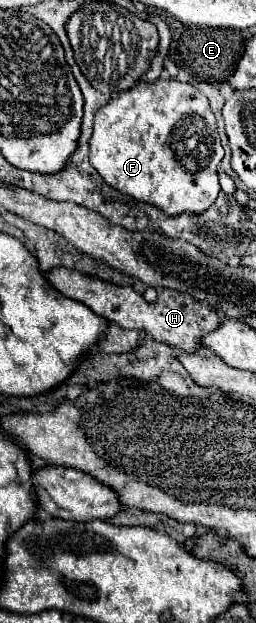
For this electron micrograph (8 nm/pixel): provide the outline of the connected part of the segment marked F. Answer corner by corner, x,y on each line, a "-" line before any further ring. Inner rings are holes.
158,79
154,83
138,81
132,89
110,99
110,103
100,107
100,111
94,115
90,139
92,167
110,187
134,197
136,201
156,205
168,215
178,215
184,211
202,213
216,201
220,193
216,167
222,157
224,149
220,145
216,117
208,99
194,85
178,79

